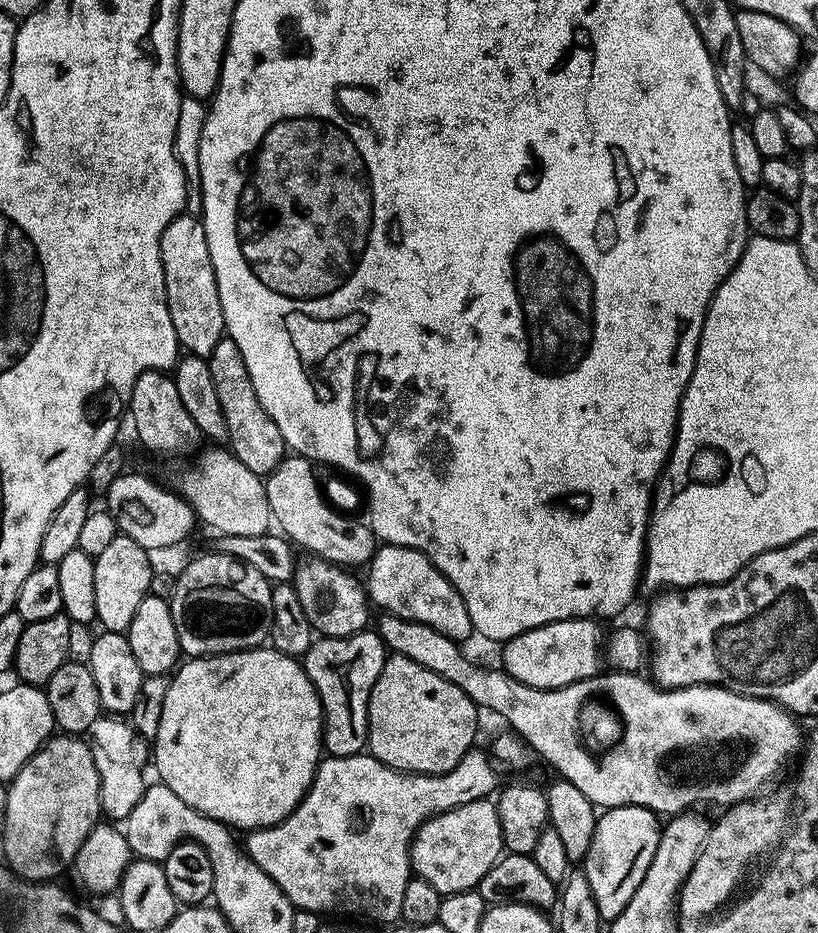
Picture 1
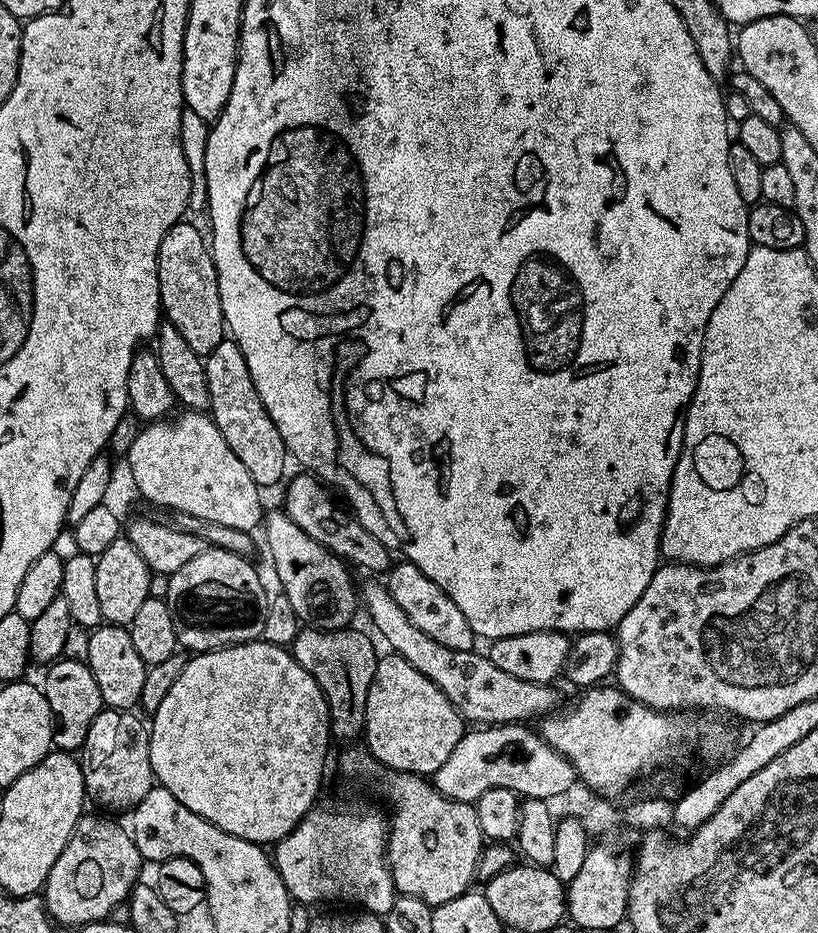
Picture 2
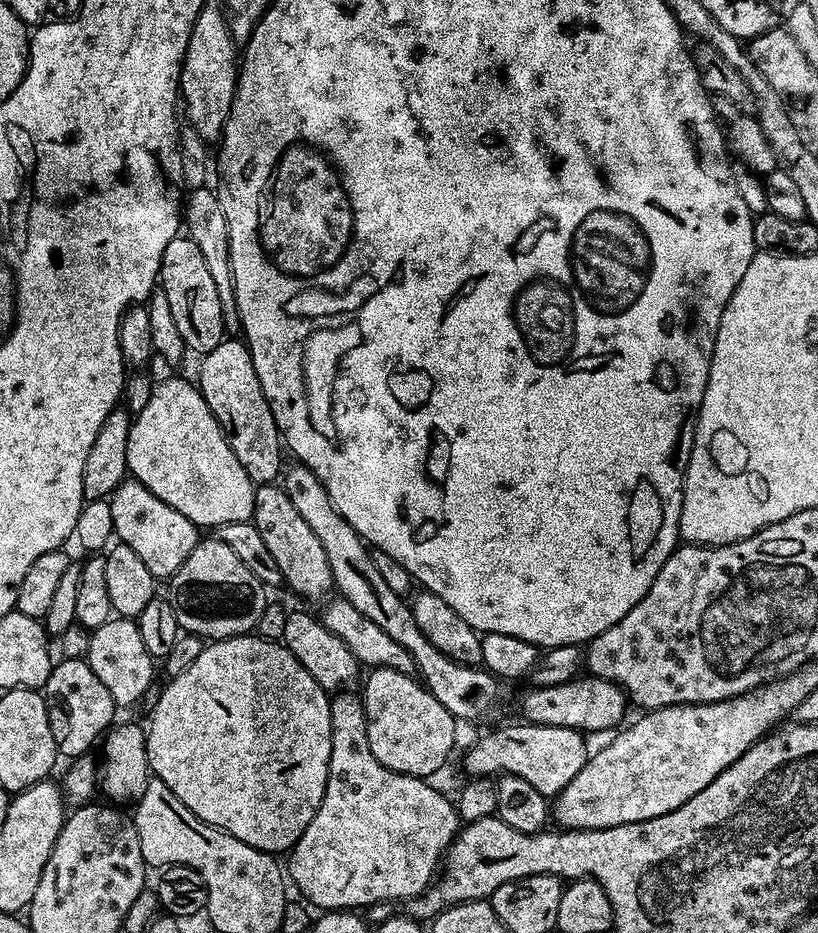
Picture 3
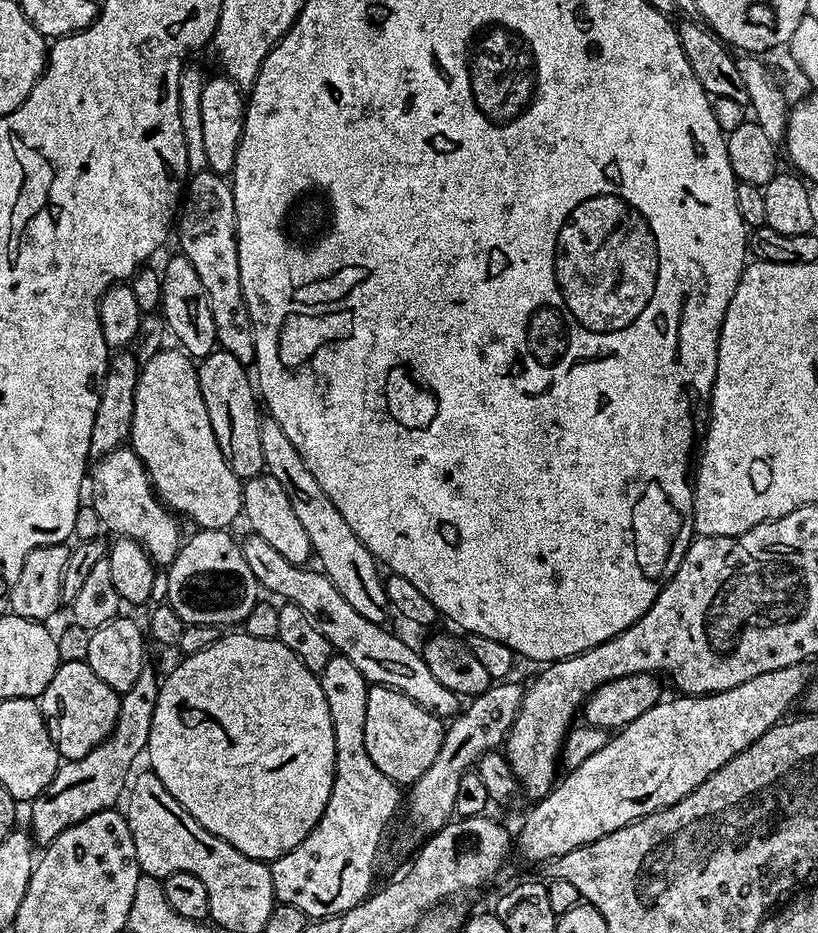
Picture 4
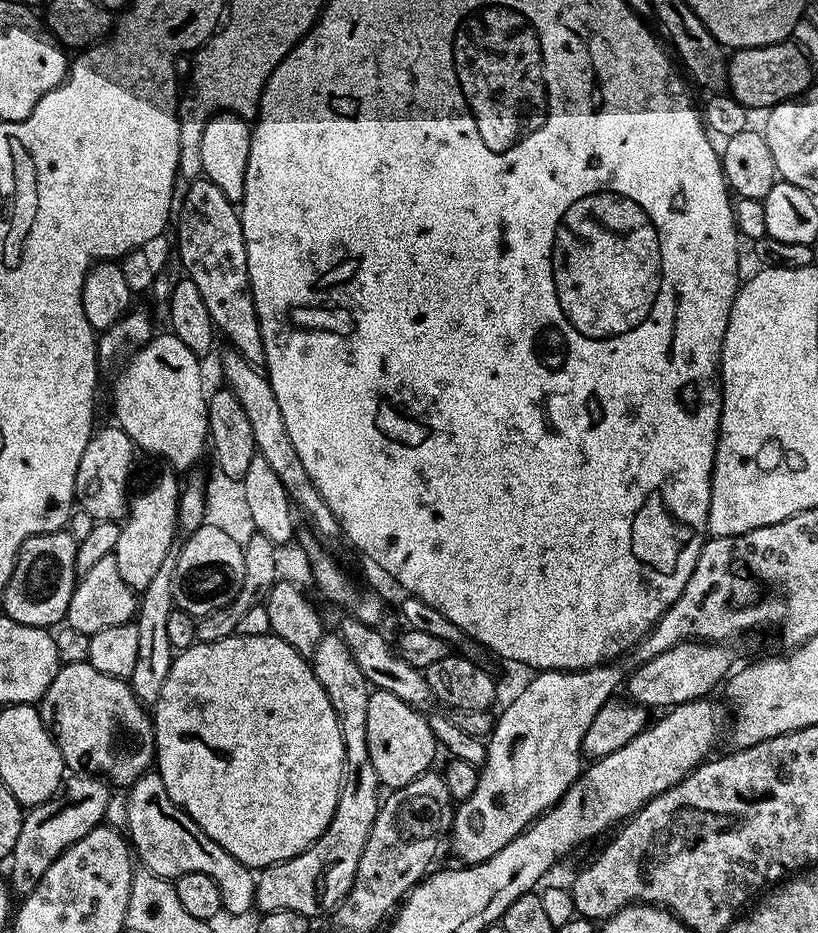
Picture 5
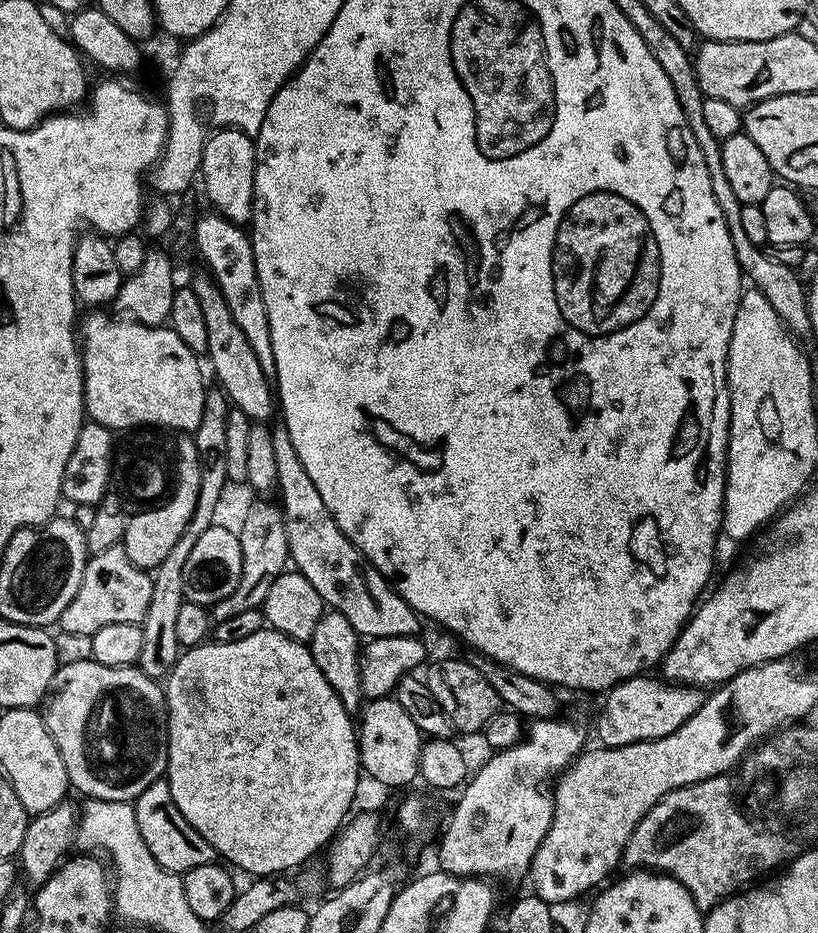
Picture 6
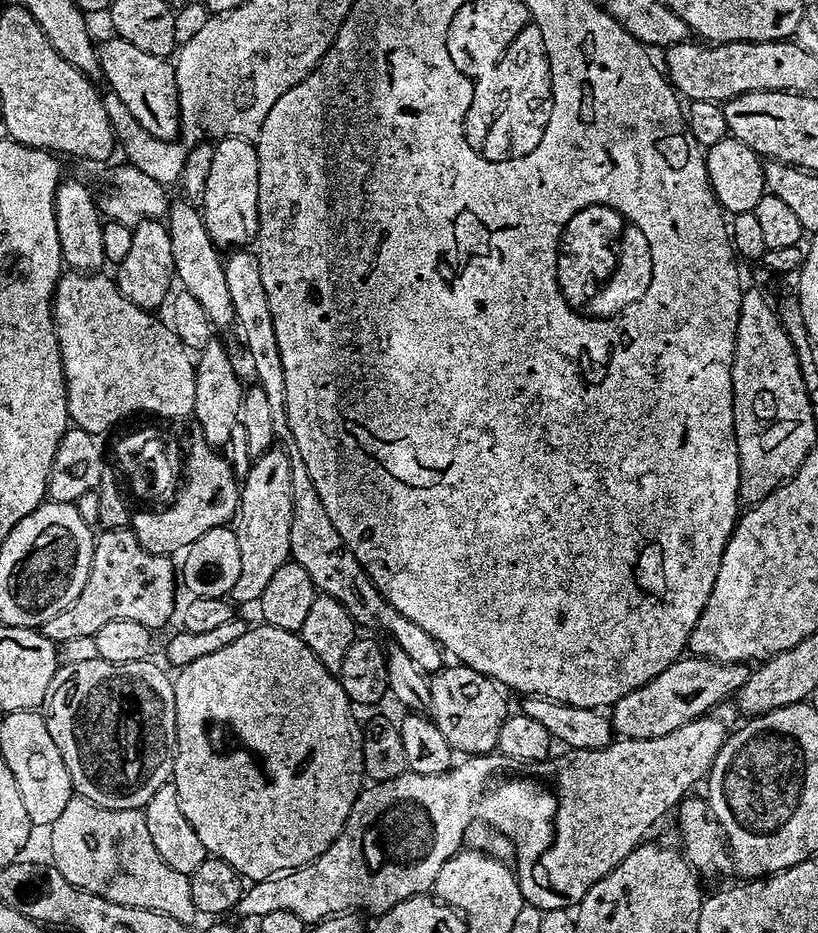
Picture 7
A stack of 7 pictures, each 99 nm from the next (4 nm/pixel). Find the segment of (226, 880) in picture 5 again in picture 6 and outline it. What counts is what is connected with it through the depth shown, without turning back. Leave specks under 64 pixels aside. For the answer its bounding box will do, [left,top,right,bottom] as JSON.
[134,779,217,873]

